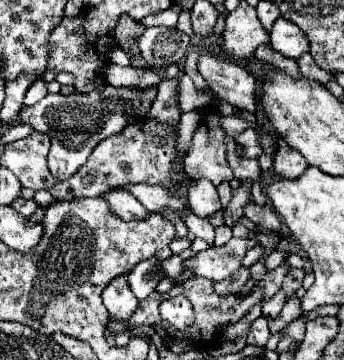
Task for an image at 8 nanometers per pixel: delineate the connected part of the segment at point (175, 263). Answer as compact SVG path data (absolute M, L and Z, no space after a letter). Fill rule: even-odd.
M186 249L180 254L173 254L170 258L161 262L160 270L164 271L170 279L175 280L182 273L184 262L195 255L196 253L191 249Z

